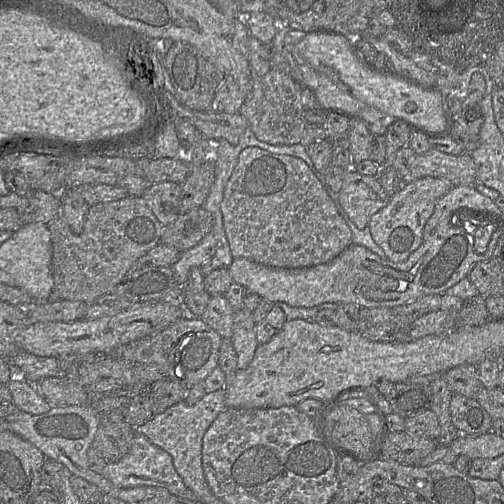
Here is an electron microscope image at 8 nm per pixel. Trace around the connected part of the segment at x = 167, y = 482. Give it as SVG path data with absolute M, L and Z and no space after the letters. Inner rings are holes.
M136 432L130 451L119 461L107 463L102 475L120 488L160 487L167 489L172 495L199 502L198 497L185 485L177 473L171 455L152 444L144 435Z

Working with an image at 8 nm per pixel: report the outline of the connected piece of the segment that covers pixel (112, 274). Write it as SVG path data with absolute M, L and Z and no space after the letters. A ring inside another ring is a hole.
M142 197L98 203L89 208L83 232L74 234L62 216L49 225L52 243L54 287L48 302L58 300L91 303L114 292L132 265L160 243L163 226Z

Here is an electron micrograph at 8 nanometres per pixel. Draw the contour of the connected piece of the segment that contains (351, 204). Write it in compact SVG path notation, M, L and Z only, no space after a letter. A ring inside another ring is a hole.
M347 169L341 190L338 192L341 207L359 228L368 227L372 216L384 208L392 196L382 187L378 177L359 174Z

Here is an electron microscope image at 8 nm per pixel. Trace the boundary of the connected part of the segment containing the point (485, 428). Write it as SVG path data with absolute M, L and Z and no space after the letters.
M453 394L450 416L454 427L462 436L478 436L491 431L493 418L476 399Z

